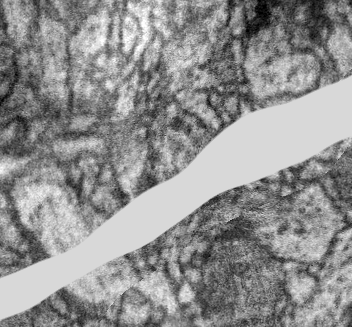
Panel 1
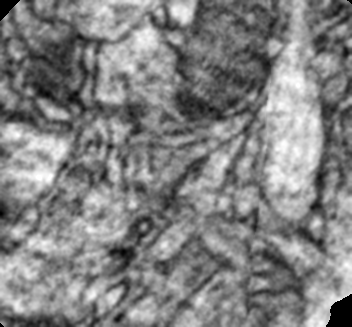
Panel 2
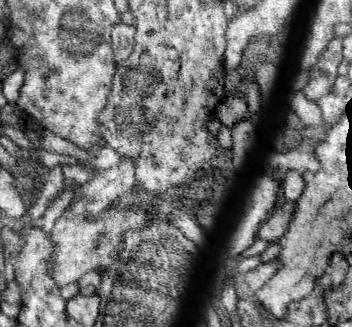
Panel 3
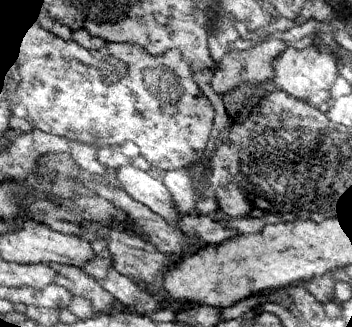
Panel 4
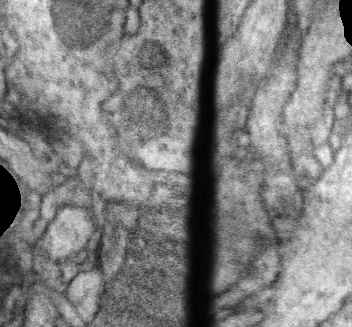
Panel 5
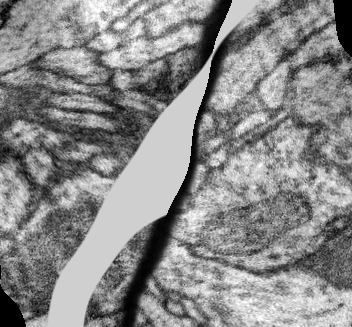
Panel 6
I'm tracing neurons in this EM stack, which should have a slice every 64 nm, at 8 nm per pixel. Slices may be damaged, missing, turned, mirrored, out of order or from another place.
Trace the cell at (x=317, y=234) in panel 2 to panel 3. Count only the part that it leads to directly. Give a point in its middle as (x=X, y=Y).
(x=293, y=186)

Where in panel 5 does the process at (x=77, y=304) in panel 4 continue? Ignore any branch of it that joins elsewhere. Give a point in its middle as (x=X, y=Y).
(x=322, y=154)

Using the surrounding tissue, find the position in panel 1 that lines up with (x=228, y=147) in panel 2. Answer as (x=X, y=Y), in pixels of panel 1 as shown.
(x=156, y=249)

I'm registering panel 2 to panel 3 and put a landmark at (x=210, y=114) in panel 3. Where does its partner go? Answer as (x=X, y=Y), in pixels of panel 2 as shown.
(x=135, y=233)

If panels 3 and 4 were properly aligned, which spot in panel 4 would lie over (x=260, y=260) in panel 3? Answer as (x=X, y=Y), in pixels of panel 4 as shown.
(x=230, y=323)

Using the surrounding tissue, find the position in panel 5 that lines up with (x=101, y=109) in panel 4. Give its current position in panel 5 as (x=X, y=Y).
(x=191, y=61)

